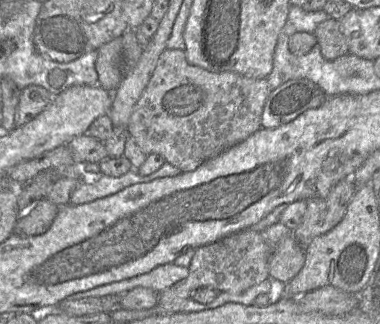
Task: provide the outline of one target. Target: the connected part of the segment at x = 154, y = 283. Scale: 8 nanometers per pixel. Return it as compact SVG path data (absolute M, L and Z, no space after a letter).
M173 262L157 266L150 272L112 282L96 288L78 292L66 299L78 300L88 297L103 297L111 294L123 295L135 287L145 287L155 292L163 291L188 276L188 267L175 265Z

